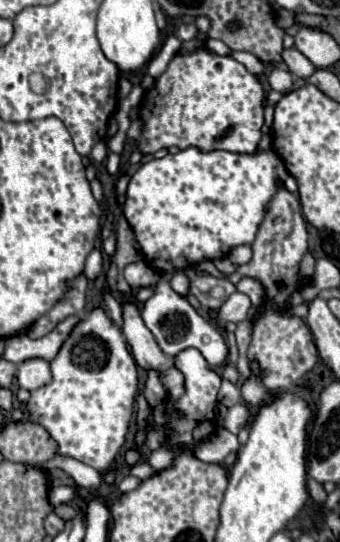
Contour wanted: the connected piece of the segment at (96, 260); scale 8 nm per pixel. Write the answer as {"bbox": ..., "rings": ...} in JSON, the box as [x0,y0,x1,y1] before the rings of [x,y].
{"bbox":[84,248,102,280],"rings":[[[94,248],[94,250],[88,254],[88,258],[86,258],[84,274],[86,274],[90,280],[94,280],[100,272],[102,272],[102,254],[100,254],[100,250]]]}

